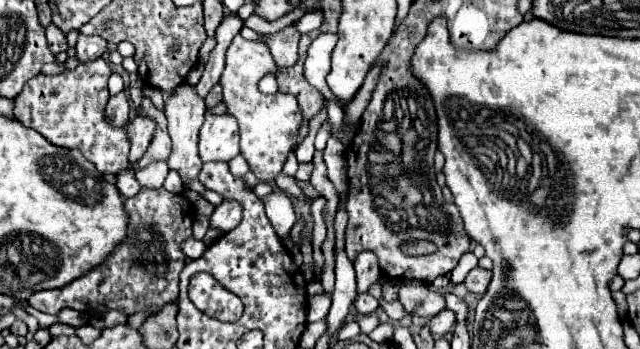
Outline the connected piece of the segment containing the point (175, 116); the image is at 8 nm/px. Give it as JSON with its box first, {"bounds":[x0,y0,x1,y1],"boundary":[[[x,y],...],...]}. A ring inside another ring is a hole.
{"bounds":[166,84,206,184],"boundary":[[[182,84],[166,102],[166,118],[168,118],[168,134],[172,138],[172,154],[166,160],[170,170],[176,170],[186,184],[188,180],[196,180],[202,170],[202,160],[198,156],[198,132],[204,124],[206,106],[200,96],[194,96],[194,88],[188,84]]]}

